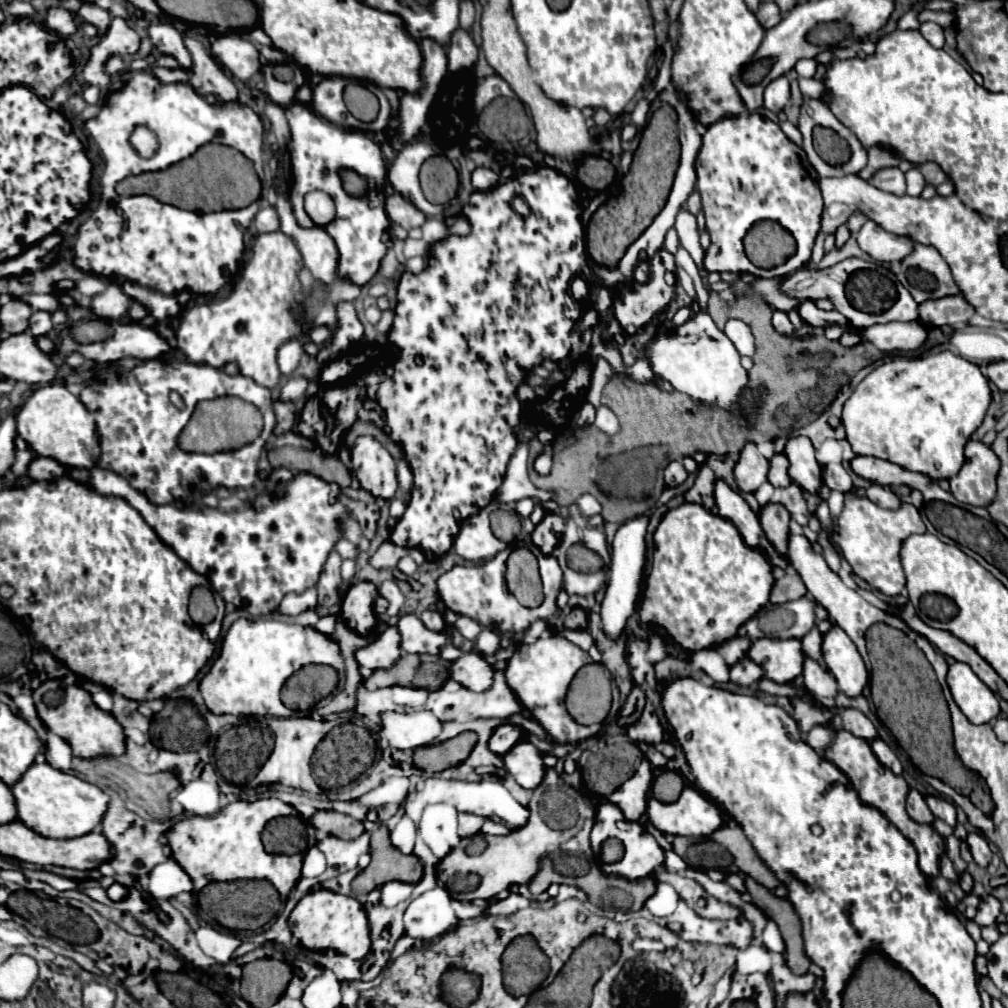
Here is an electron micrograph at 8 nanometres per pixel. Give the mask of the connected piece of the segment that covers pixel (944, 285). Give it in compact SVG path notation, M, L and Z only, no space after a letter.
M916 243L912 253L906 255L900 263L906 275L908 291L916 303L960 293L952 279L950 267L934 247Z

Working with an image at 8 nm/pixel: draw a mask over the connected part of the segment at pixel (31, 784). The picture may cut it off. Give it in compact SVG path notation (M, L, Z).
M42 761L34 763L22 775L22 779L12 785L12 793L16 797L18 819L38 835L54 839L74 839L90 833L96 825L102 823L110 801L110 797L96 785L82 781L76 775L62 773Z

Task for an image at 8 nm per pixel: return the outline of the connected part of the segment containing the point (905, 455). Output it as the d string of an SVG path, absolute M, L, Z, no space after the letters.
M940 351L920 359L896 357L878 365L856 387L852 397L844 403L842 423L846 427L846 439L856 455L872 455L892 461L914 473L930 475L934 481L954 477L964 463L964 445L970 435L982 425L982 419L990 407L992 391L988 379L980 367L950 351Z

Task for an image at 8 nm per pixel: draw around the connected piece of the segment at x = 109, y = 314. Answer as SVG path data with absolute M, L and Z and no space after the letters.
M116 283L108 285L104 293L92 297L94 315L102 319L110 319L110 321L124 317L128 311L128 305L130 305L130 297L126 297L126 293Z

